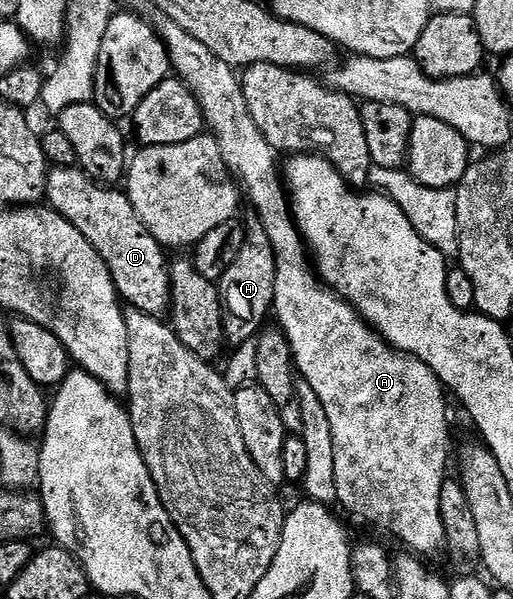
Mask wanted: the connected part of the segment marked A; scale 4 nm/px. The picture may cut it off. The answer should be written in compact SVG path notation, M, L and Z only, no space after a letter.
M158 16L156 20L155 28L169 53L172 72L195 95L201 114L205 116L208 132L219 143L219 151L223 151L223 163L227 163L240 188L249 192L252 212L263 223L267 239L271 239L271 247L275 251L272 316L275 321L277 317L276 324L291 343L298 374L319 395L327 413L334 439L336 504L342 505L351 516L394 533L403 544L414 549L410 549L414 554L437 553L440 549L442 552L447 545L447 517L441 514L441 492L445 489L445 468L449 465L449 409L445 406L445 386L427 363L412 357L410 353L399 352L384 341L376 329L366 323L349 306L349 302L333 292L311 268L307 246L293 219L279 161L277 165L279 153L263 137L263 132L259 131L251 117L247 99L241 90L238 70L211 55L211 51L207 51L195 35L189 35L183 27L179 27L179 23L163 16Z

